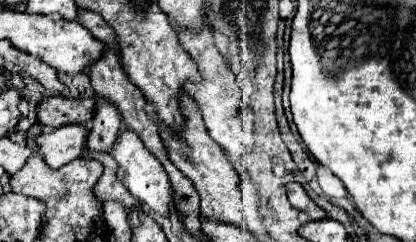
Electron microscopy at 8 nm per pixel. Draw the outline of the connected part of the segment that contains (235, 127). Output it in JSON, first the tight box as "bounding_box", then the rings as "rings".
{"bounding_box":[179,26,253,156],"rings":[[[205,26],[203,32],[197,34],[197,36],[189,34],[187,30],[179,30],[179,42],[191,54],[191,58],[195,60],[195,64],[199,68],[199,74],[203,78],[199,84],[185,86],[185,90],[199,104],[199,110],[203,114],[205,126],[209,130],[209,136],[227,154],[235,154],[237,156],[237,150],[249,150],[253,146],[253,130],[249,130],[241,122],[241,112],[239,112],[239,98],[241,98],[241,94],[239,94],[239,86],[235,82],[235,76],[227,68],[225,58],[219,54],[219,50],[213,44],[213,32],[211,32],[211,28]]]}

